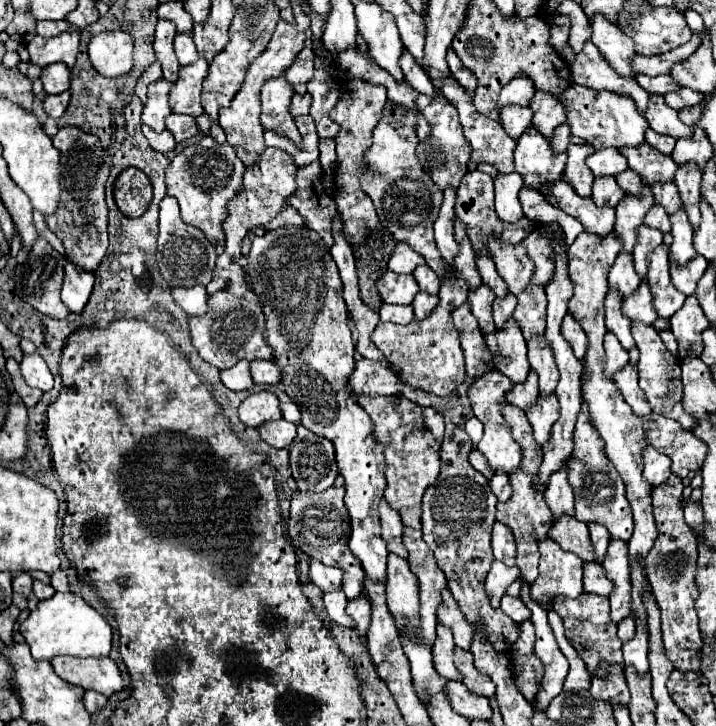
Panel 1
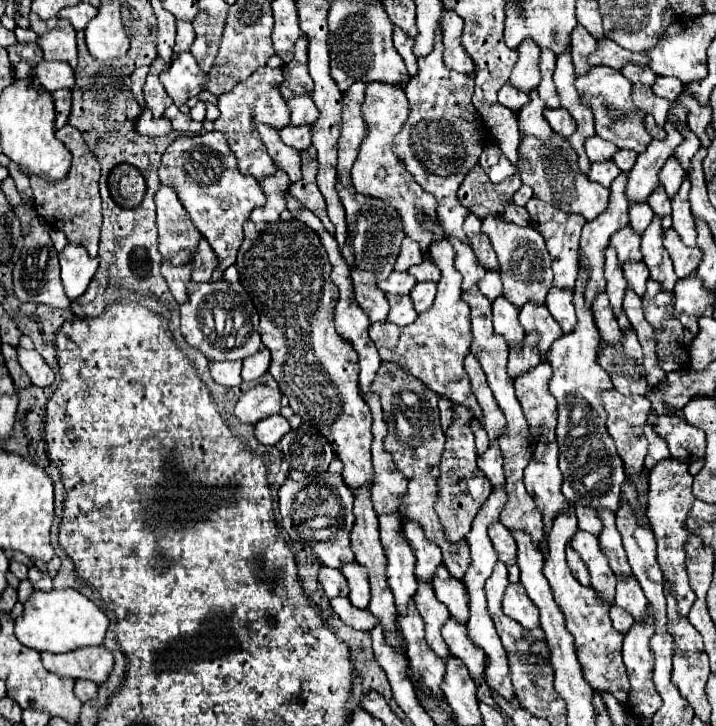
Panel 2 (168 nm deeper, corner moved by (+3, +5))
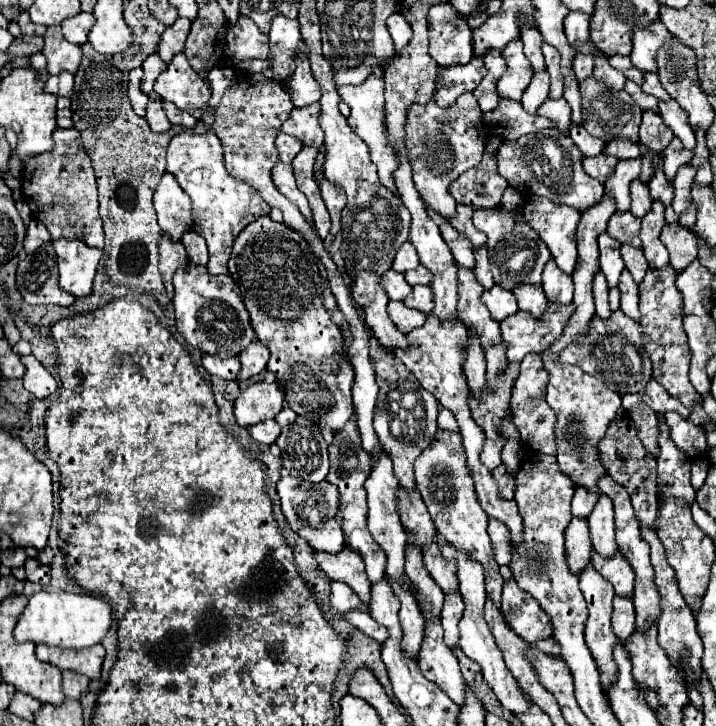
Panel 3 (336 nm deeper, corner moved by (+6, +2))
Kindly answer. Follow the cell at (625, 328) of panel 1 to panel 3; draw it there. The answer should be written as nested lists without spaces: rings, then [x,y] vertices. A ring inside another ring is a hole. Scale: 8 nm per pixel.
[[[607,233],[599,235],[599,265],[601,265],[601,273],[605,275],[609,287],[619,285],[621,271],[625,269],[623,259],[619,255],[619,247],[621,243],[617,243],[617,239],[611,239]]]

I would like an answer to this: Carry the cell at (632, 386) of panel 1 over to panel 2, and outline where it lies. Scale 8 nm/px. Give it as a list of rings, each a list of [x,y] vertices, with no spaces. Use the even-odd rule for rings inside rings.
[[[634,330],[622,334],[618,344],[608,344],[602,340],[602,348],[596,358],[596,362],[608,372],[620,394],[644,396],[648,382],[644,376],[642,360],[644,352]]]

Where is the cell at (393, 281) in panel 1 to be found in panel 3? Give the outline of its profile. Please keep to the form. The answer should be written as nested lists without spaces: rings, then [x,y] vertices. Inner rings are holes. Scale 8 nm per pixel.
[[[389,269],[381,277],[381,287],[389,295],[389,299],[397,299],[397,301],[403,301],[411,293],[411,285],[405,281],[405,277],[401,273],[395,273],[393,269]]]

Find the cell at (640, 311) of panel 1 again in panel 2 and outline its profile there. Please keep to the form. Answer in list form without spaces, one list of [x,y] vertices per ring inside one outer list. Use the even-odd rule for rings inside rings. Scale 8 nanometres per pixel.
[[[626,262],[624,266],[624,276],[628,280],[628,286],[634,288],[638,296],[644,296],[646,292],[646,280],[648,280],[648,268],[644,262]]]

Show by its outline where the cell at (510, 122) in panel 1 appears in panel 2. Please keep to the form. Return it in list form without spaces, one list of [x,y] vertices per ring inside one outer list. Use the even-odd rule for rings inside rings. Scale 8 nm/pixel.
[[[506,82],[506,84],[500,88],[500,92],[498,92],[498,100],[500,100],[502,106],[506,106],[506,108],[510,108],[510,110],[520,110],[530,98],[528,98],[528,94],[520,92],[520,90],[514,88],[510,82]]]

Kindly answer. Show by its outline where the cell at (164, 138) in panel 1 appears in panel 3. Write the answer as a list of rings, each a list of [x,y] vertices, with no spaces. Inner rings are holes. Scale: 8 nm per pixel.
[[[149,101],[145,119],[147,119],[147,123],[149,123],[149,127],[151,127],[153,133],[165,133],[165,131],[171,129],[171,123],[169,123],[167,115],[165,115],[161,103],[157,103],[157,101]]]

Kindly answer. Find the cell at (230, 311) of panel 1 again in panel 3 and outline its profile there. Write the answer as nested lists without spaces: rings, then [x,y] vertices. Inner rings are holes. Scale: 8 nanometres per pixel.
[[[189,263],[173,275],[175,285],[175,327],[189,345],[207,355],[219,355],[219,359],[237,357],[249,343],[253,343],[255,331],[251,327],[249,313],[239,295],[237,283],[231,275],[209,275],[205,267]]]

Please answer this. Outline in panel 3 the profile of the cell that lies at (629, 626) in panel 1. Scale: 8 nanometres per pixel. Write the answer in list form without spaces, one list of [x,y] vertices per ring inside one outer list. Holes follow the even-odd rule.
[[[615,597],[611,627],[613,627],[613,633],[621,641],[627,641],[633,635],[633,631],[635,631],[635,609],[633,609],[633,601],[631,599]]]

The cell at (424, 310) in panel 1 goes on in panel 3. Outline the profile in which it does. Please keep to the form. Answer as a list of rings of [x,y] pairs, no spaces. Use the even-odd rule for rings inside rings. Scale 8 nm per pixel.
[[[415,285],[413,293],[405,297],[403,303],[421,313],[431,313],[433,311],[433,291],[429,291],[427,285]]]

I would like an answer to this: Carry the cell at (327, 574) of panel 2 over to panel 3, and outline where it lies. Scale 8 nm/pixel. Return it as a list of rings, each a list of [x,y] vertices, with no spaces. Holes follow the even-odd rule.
[[[331,581],[331,607],[337,609],[339,613],[345,613],[349,609],[361,609],[367,611],[367,605],[363,605],[357,595],[353,593],[353,589],[349,589],[345,583],[341,581]]]

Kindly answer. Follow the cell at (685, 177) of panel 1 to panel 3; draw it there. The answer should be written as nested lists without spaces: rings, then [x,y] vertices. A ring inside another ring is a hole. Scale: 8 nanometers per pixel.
[[[661,101],[659,103],[659,115],[661,115],[663,123],[675,133],[675,137],[681,139],[683,147],[693,151],[693,147],[695,147],[695,133],[691,129],[689,121],[687,121],[685,111],[675,101],[667,101],[667,103]]]

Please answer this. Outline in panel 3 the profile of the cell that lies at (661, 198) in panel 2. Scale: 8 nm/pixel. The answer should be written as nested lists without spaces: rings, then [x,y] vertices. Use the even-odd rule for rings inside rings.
[[[659,169],[653,175],[653,181],[649,183],[649,191],[651,191],[653,201],[661,201],[665,207],[671,205],[671,201],[673,201],[673,185],[665,179],[663,169]]]

